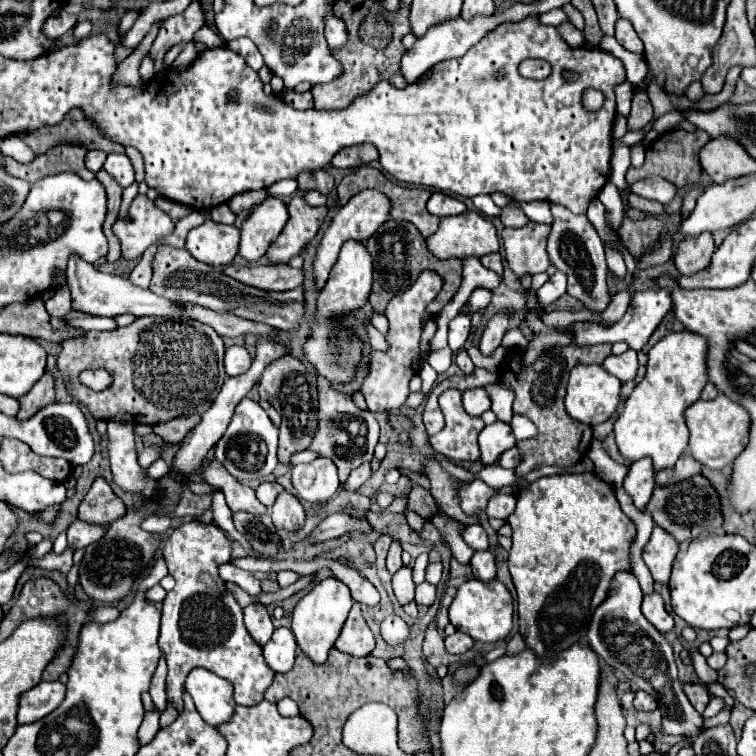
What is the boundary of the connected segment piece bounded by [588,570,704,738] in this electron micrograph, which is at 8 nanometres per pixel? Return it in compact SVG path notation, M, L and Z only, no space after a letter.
M622 570L612 578L606 600L592 614L588 628L588 640L592 650L614 670L620 670L636 688L652 694L662 712L660 730L670 736L698 736L704 732L704 718L692 710L682 684L678 684L678 672L674 664L674 654L666 638L644 618L642 610L642 590L632 572Z

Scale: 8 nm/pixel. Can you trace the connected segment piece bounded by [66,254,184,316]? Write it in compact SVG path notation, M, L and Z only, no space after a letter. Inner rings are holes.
M72 254L66 266L68 288L72 292L72 308L80 312L90 312L96 316L116 316L116 314L134 314L134 316L182 316L184 306L180 302L170 302L166 298L156 296L150 290L138 288L130 284L128 278L120 278L114 274L100 272L94 264L84 262L80 256Z

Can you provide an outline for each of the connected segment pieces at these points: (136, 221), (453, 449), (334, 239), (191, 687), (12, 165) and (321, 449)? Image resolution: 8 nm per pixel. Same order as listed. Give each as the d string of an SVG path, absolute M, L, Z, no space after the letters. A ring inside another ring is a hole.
M138 194L128 210L128 218L118 218L112 232L118 236L124 260L136 260L140 254L170 236L174 222L148 196Z
M446 390L440 394L440 408L444 412L444 428L430 436L428 442L432 450L442 452L454 462L478 460L480 446L478 434L484 428L484 422L476 416L470 416L462 406L462 392Z
M362 190L360 194L350 198L348 204L344 204L340 208L340 212L334 216L330 228L326 230L326 234L322 238L322 242L318 246L316 260L314 260L314 276L316 276L316 286L318 288L322 288L326 284L330 268L334 266L342 244L346 240L360 240L360 242L364 242L366 238L370 238L390 218L390 210L392 210L392 202L386 198L386 194L380 194L378 190Z
M194 668L188 674L184 688L194 698L202 720L210 726L220 726L220 722L226 722L228 716L232 716L236 702L232 698L232 684L228 680L206 668Z
M56 144L44 154L36 154L32 162L22 164L14 160L12 156L4 156L4 170L16 178L22 178L30 184L38 182L40 178L46 178L50 174L60 174L60 172L74 172L84 180L92 180L94 174L84 166L84 156L88 150L76 150L76 146L82 144Z
M328 388L318 394L318 428L312 436L308 450L318 452L318 456L322 456L322 458L330 458L338 468L340 482L344 482L344 478L348 478L350 470L358 468L362 462L372 460L372 452L374 452L376 444L378 444L378 422L370 410L356 408L352 398L344 392L338 392L336 388ZM352 420L358 420L356 436L348 428Z

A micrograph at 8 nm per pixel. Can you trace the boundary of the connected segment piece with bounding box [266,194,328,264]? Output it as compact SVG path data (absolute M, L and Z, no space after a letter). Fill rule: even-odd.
M296 194L288 204L288 212L290 212L288 224L284 226L278 240L274 240L266 252L272 264L288 264L294 256L298 256L306 248L306 244L310 244L316 238L328 214L328 208L326 206L312 208L302 200L302 196Z

